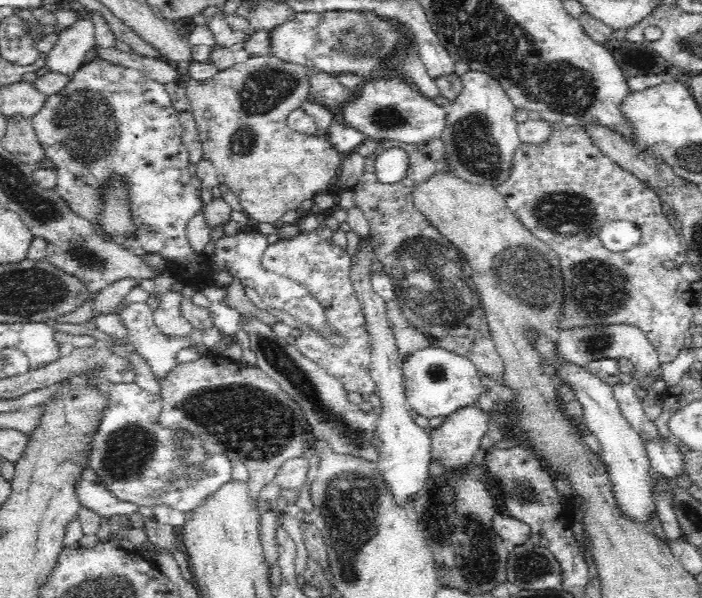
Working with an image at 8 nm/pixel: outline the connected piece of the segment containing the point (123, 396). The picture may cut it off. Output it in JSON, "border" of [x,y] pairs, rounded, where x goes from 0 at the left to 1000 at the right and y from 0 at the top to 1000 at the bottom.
{"border":[[[140,635],[138,645],[158,662],[158,676],[150,687],[150,696],[142,706],[141,722],[131,736],[128,753],[128,783],[137,786],[140,798],[170,836],[188,839],[195,846],[239,846],[269,860],[279,848],[286,846],[291,836],[302,831],[325,806],[332,806],[332,774],[321,759],[308,758],[299,751],[299,763],[291,773],[288,783],[265,779],[254,769],[256,746],[251,742],[251,729],[242,716],[231,716],[225,711],[225,696],[231,686],[231,672],[225,662],[202,652],[199,645],[187,642],[160,642],[155,637]]]}

